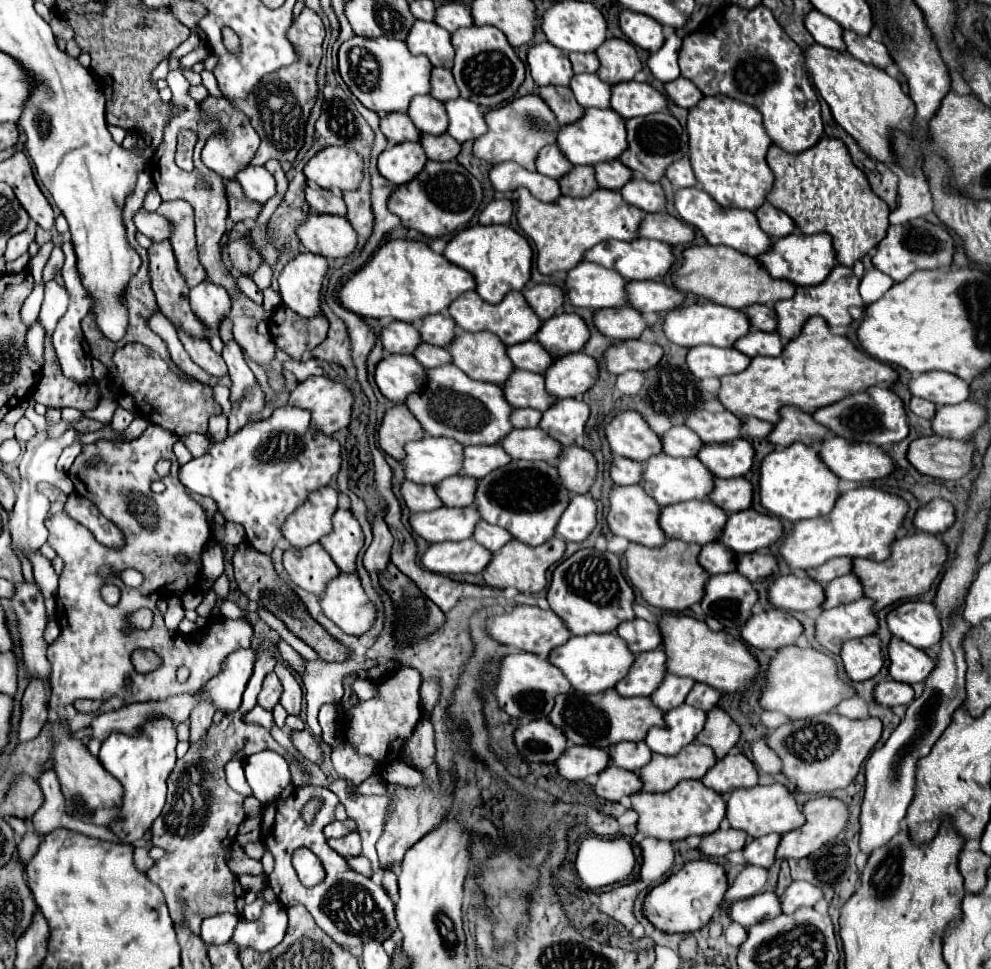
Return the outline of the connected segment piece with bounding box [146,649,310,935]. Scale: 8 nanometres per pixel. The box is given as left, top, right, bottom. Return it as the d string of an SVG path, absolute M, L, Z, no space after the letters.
M260 649L254 673L244 691L242 705L238 713L230 715L232 725L212 723L206 731L206 737L202 739L202 745L190 745L188 753L176 761L176 767L166 781L166 805L160 817L154 821L154 827L150 827L152 845L164 849L166 855L156 861L156 865L152 865L146 875L164 891L174 925L190 927L194 935L200 935L200 923L206 917L220 913L232 913L240 917L244 907L246 891L240 887L236 875L230 873L224 859L224 847L230 847L234 843L236 829L246 817L242 811L244 797L226 785L224 765L230 759L246 759L250 753L269 749L282 755L288 762L294 787L310 785L310 773L304 763L296 761L280 747L262 725L248 725L242 719L256 705L256 695L260 693L262 681L268 671L274 669L274 665L276 659L268 651Z

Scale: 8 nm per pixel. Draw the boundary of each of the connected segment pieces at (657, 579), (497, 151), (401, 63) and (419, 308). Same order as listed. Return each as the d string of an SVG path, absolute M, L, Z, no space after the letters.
M668 539L666 545L658 549L630 543L626 551L626 561L628 561L626 577L650 605L664 611L686 611L694 603L702 601L706 581L710 579L710 573L706 573L698 563L700 549L702 547L698 545L690 545L674 539Z
M530 93L524 97L516 97L510 103L490 109L486 115L488 133L478 137L474 141L474 155L478 159L484 159L492 165L504 163L504 161L516 161L518 165L536 171L536 155L544 145L552 145L554 137L558 135L560 123L556 121L554 113L548 109L548 105L542 101L540 95Z
M352 37L340 45L338 69L348 85L348 89L358 97L358 101L380 115L386 113L406 113L410 99L414 95L430 93L430 59L424 55L412 55L404 41L390 37Z
M396 239L382 245L374 257L356 271L340 291L340 303L360 317L394 317L412 325L420 325L424 317L442 313L466 291L474 291L474 275L450 263L444 255L434 253L422 241Z

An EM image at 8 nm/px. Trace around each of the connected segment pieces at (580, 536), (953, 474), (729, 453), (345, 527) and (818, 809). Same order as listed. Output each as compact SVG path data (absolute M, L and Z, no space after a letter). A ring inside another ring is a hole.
M574 495L564 511L556 533L566 541L584 541L596 527L596 503L590 495Z
M938 435L920 437L908 447L908 461L924 475L956 481L974 469L974 443Z
M738 439L732 443L712 443L700 449L698 459L716 477L744 477L754 465L754 447L746 439Z
M348 509L334 513L334 531L320 539L320 545L332 557L342 573L356 573L356 555L364 545L364 533L360 523Z
M814 797L804 805L808 817L800 829L782 835L778 847L778 859L802 859L834 839L848 825L848 807L834 797Z

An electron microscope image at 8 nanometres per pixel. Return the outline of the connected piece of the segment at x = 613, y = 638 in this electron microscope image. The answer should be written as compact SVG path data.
M604 633L604 635L570 637L564 645L556 647L548 659L564 671L572 687L578 689L580 693L600 693L614 687L620 679L628 675L634 663L634 653L630 653L626 641L622 641L618 633Z

